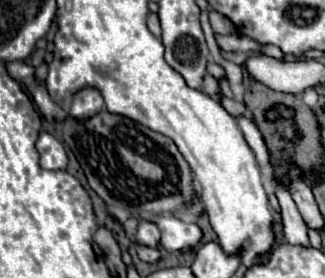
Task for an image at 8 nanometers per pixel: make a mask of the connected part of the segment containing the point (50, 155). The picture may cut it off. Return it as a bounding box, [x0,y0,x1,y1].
[35,132,67,170]

